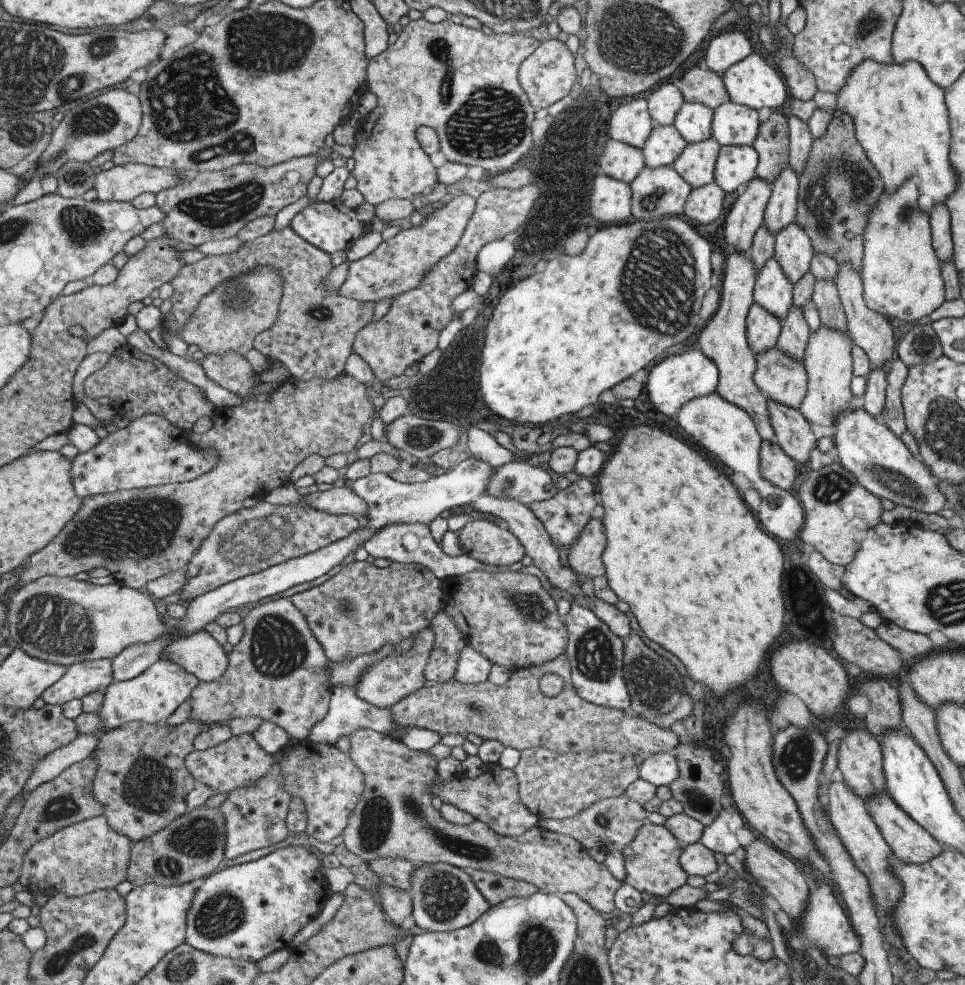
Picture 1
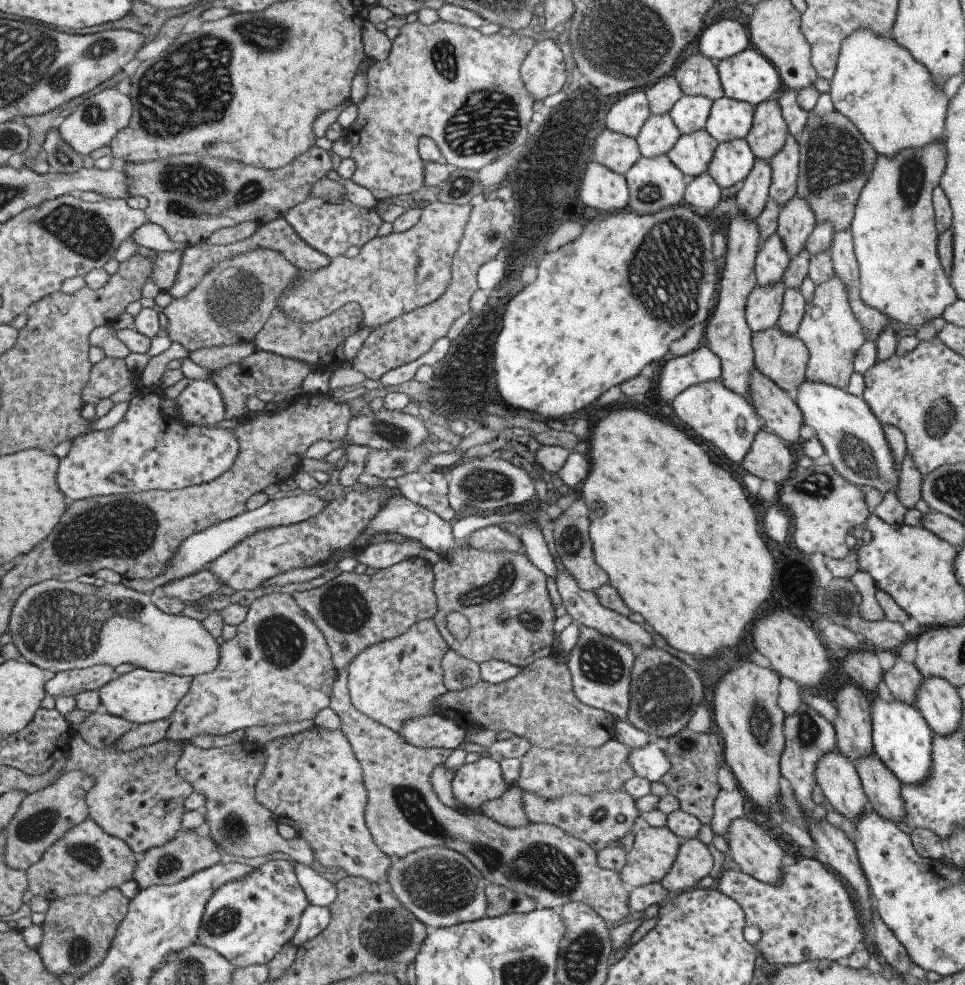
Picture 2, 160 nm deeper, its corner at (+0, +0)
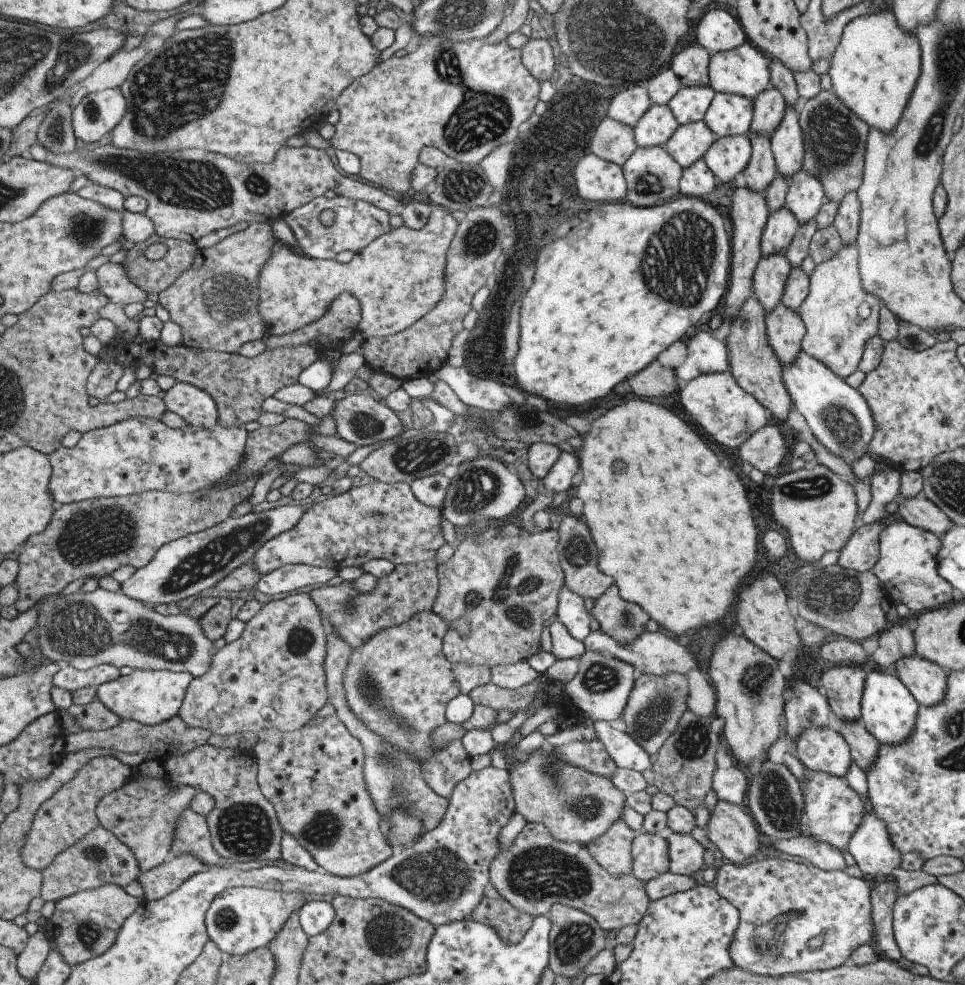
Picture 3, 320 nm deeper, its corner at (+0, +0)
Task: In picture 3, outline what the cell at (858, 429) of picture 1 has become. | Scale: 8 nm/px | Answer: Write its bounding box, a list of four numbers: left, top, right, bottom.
[781,349,875,463]

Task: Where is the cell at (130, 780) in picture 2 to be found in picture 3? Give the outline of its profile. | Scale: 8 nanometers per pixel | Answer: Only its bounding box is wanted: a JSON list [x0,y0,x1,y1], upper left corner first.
[97,775,198,872]

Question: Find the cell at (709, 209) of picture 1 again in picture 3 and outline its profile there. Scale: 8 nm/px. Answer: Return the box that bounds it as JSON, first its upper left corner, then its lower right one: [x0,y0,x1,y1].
[678,160,715,199]

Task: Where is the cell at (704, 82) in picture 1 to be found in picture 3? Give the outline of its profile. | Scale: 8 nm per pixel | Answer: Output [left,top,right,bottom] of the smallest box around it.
[670,44,710,86]

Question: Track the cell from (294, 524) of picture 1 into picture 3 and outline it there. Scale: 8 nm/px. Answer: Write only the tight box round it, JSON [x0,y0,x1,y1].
[251,482,446,576]

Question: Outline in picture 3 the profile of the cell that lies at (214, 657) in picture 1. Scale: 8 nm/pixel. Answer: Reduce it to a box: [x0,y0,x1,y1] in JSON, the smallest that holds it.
[35,590,217,678]

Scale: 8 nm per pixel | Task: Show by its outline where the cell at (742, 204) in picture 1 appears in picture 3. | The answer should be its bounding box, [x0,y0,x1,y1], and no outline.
[742,134,776,194]

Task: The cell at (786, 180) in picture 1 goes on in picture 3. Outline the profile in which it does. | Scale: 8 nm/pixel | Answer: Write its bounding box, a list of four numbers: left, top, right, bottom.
[770,106,803,180]

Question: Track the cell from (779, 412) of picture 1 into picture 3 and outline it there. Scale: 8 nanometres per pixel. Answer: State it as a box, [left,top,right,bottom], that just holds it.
[724,295,794,422]

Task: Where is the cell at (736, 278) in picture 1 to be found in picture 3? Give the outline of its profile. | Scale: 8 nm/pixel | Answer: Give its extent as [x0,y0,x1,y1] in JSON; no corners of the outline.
[722,188,768,324]

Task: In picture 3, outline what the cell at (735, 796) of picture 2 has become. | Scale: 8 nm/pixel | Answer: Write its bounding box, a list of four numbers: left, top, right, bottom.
[712,766,747,806]

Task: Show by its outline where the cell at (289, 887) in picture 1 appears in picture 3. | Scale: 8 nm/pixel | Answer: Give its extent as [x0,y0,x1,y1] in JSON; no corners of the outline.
[206,887,305,956]

